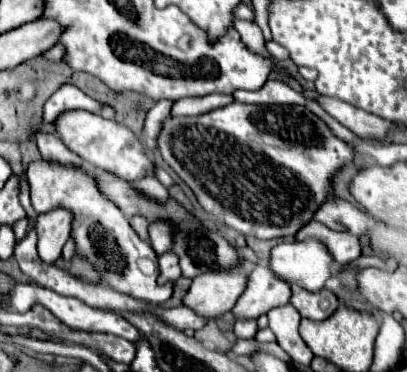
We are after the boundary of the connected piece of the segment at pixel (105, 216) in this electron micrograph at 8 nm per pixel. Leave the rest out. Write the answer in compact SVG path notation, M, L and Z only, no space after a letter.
M44 159L32 161L26 169L26 177L30 183L30 197L36 213L48 213L54 207L64 205L74 213L72 237L76 239L76 253L86 257L100 271L106 285L154 305L160 305L172 297L174 283L168 281L160 285L156 281L160 275L156 251L149 243L136 237L134 229L128 225L128 219L120 213L118 205L112 205L110 199L102 197L102 191L98 189L94 177L78 169L76 165L62 165Z

